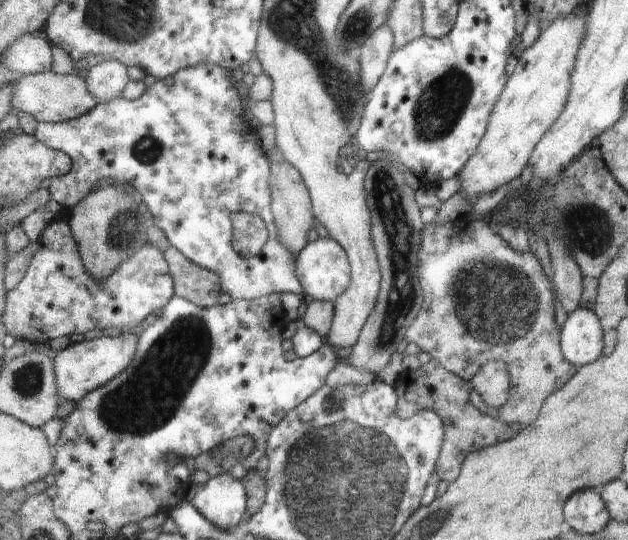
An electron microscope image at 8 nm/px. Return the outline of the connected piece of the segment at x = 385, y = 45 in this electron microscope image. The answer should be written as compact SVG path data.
M383 24L371 33L364 41L361 47L360 59L360 77L362 88L367 94L373 89L373 86L379 81L393 53L393 30Z

